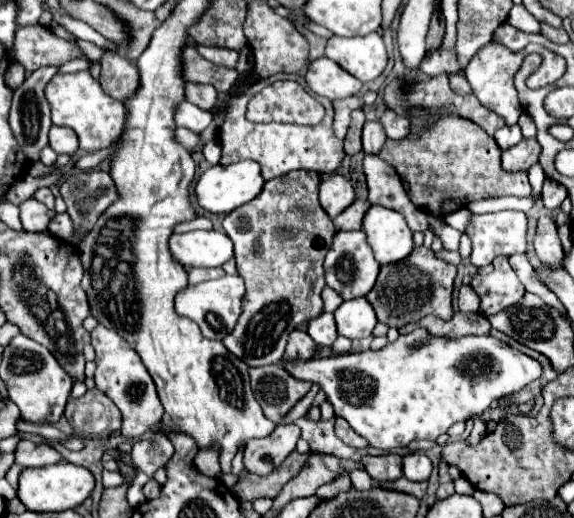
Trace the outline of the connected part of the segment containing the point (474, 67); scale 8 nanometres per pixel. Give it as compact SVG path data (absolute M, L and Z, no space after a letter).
M490 41L486 43L474 57L472 61L468 63L464 75L472 87L472 91L476 91L474 95L480 99L480 103L492 111L496 111L500 117L504 117L506 125L516 125L518 123L518 117L520 117L520 103L518 103L518 97L516 97L516 89L513 85L513 77L519 70L524 58L534 53L534 51L519 51L513 53L508 51L504 45L496 43L496 41Z

